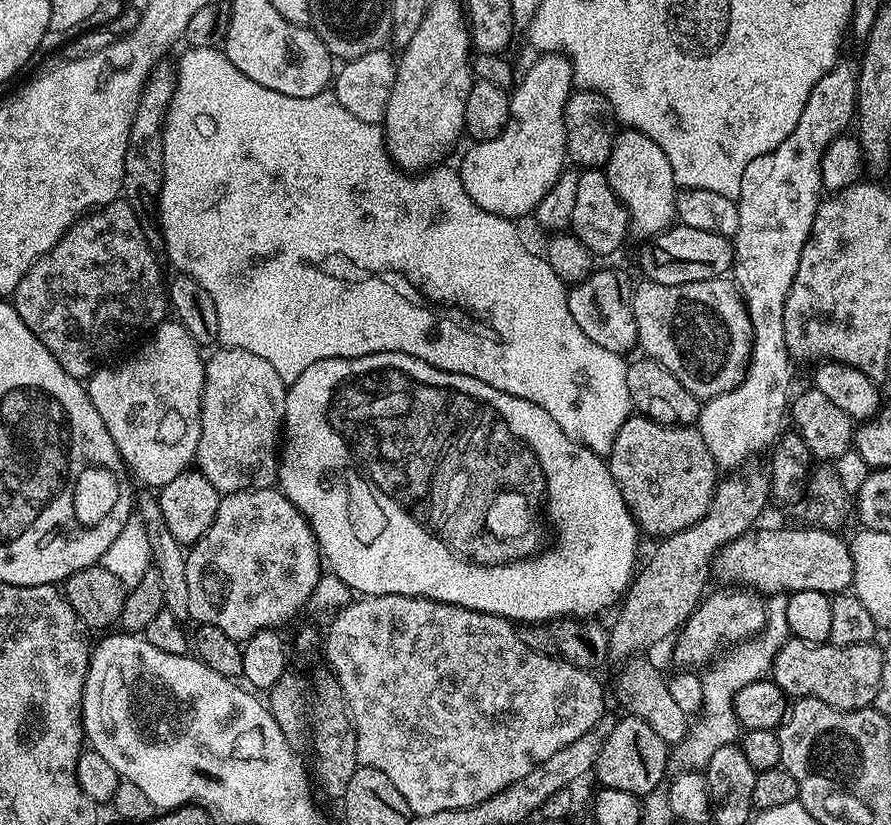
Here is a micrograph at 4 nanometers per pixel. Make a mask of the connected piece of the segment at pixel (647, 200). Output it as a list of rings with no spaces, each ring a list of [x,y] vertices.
[[[632,128],[617,131],[606,165],[606,175],[614,194],[626,206],[633,237],[651,238],[657,232],[665,232],[672,227],[677,219],[678,185],[674,178],[674,170],[666,154],[662,154],[662,146],[658,146],[658,142],[646,138],[646,134],[635,132]]]

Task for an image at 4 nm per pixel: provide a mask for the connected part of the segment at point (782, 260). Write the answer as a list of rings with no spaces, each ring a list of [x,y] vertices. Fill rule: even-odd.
[[[855,59],[837,60],[834,67],[822,78],[818,78],[814,90],[810,90],[810,98],[806,98],[802,106],[802,118],[798,118],[798,126],[790,130],[790,134],[777,148],[754,158],[746,166],[746,170],[742,170],[740,194],[736,200],[738,230],[734,237],[730,276],[737,292],[744,300],[752,323],[752,357],[748,359],[744,380],[737,388],[731,388],[728,392],[703,401],[698,421],[702,438],[714,462],[721,469],[735,470],[753,459],[752,452],[760,452],[763,448],[771,449],[777,443],[776,435],[779,434],[780,427],[786,424],[790,393],[793,391],[792,367],[794,367],[788,354],[784,329],[786,294],[794,282],[794,274],[798,270],[798,258],[802,258],[802,246],[806,246],[806,238],[814,226],[816,211],[822,199],[824,183],[820,163],[837,136],[849,131],[848,123],[853,123],[856,115],[857,75],[858,64]]]

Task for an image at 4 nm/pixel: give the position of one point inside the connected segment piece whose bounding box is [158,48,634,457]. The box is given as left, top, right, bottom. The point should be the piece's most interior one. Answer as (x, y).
(313, 244)

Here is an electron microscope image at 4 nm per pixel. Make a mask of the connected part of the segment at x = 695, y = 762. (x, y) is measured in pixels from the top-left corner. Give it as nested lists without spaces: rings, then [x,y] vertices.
[[[769,595],[766,600],[768,620],[764,624],[763,630],[759,634],[729,647],[727,649],[728,656],[721,655],[703,669],[700,682],[704,697],[700,703],[700,711],[691,721],[685,739],[674,748],[674,760],[676,756],[681,769],[707,769],[710,754],[714,754],[714,750],[718,750],[718,746],[731,744],[741,735],[742,727],[735,718],[734,706],[732,705],[734,696],[738,690],[741,690],[742,686],[747,686],[755,680],[765,679],[769,675],[773,658],[780,647],[790,639],[788,623],[786,622],[787,601],[787,595]]]

